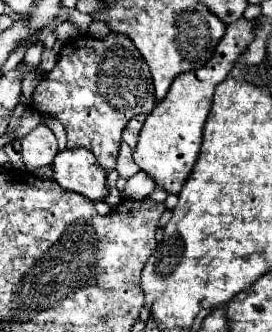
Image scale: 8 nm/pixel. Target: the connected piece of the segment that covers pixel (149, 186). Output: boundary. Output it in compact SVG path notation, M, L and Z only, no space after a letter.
M139 171L131 179L127 179L123 193L125 193L125 197L131 197L131 199L145 199L147 195L151 195L153 189L155 189L153 179L145 171Z

